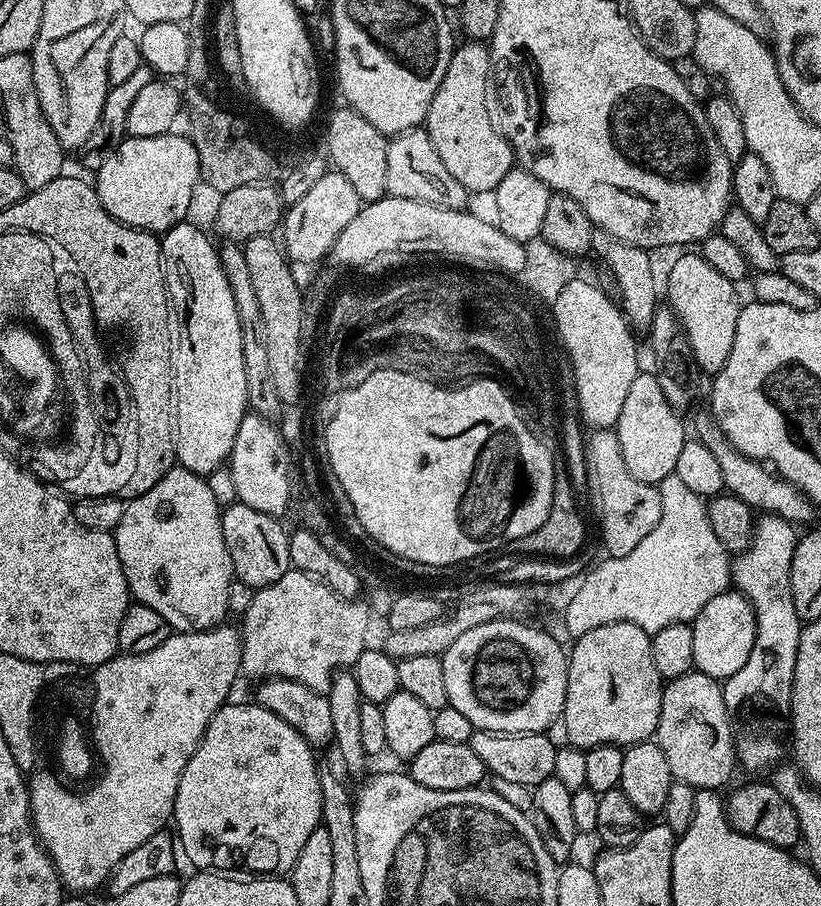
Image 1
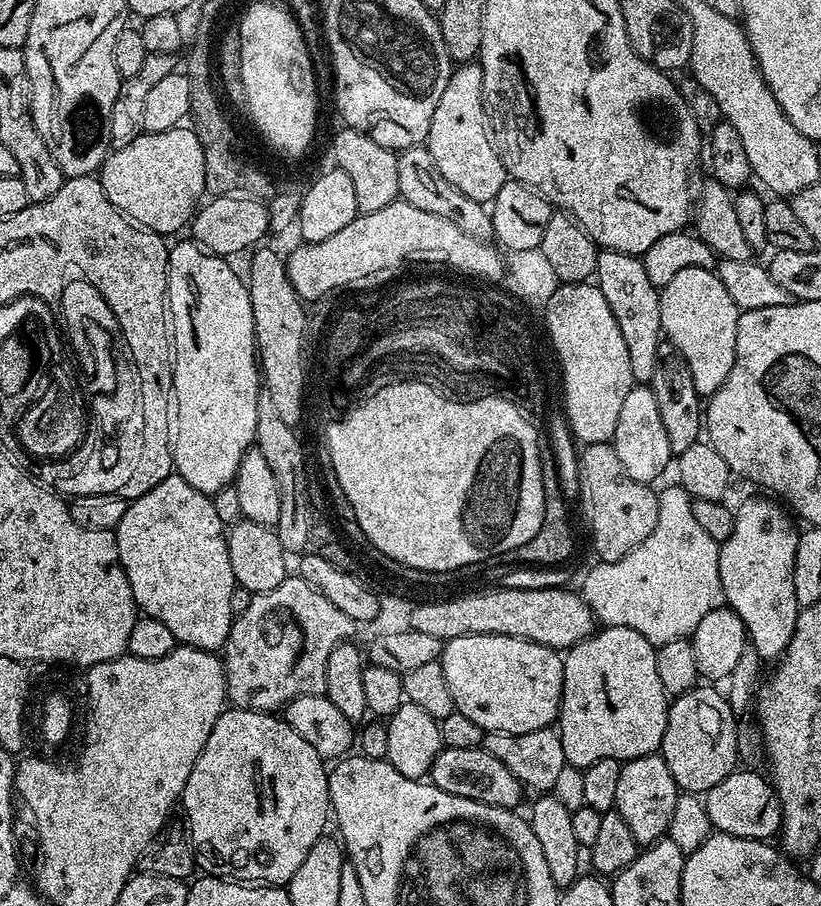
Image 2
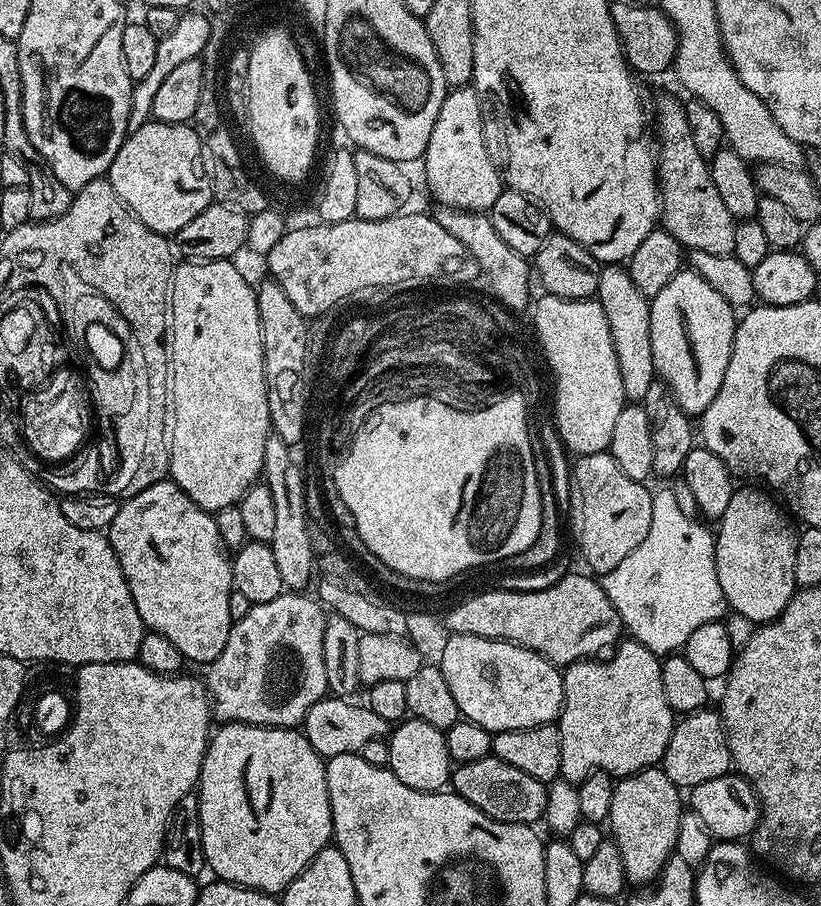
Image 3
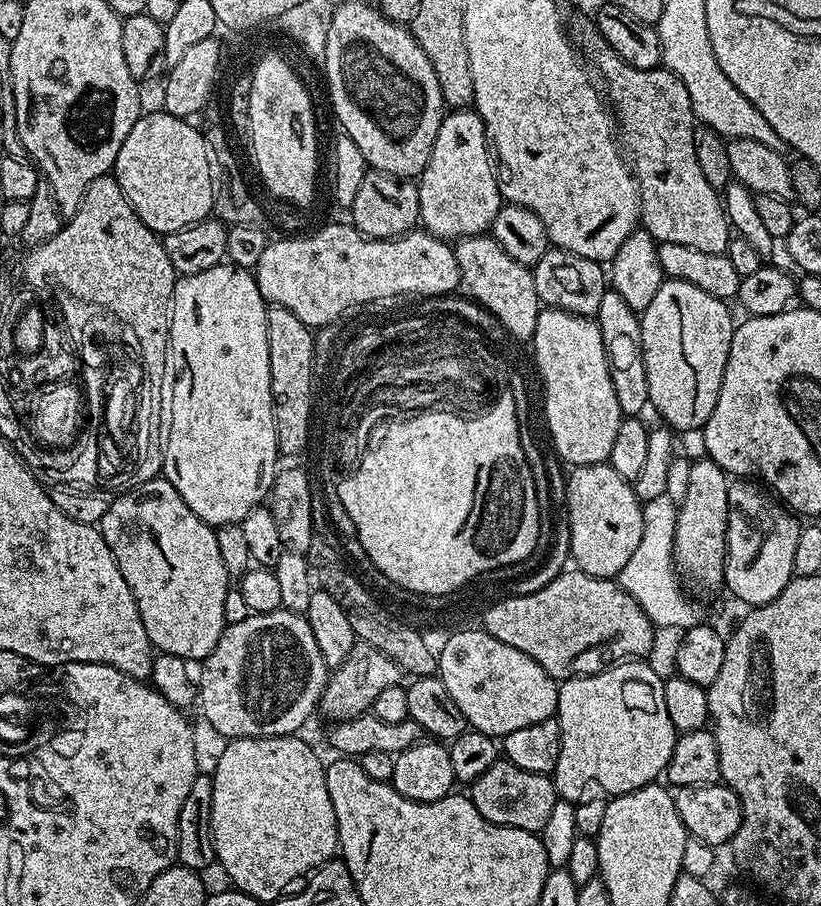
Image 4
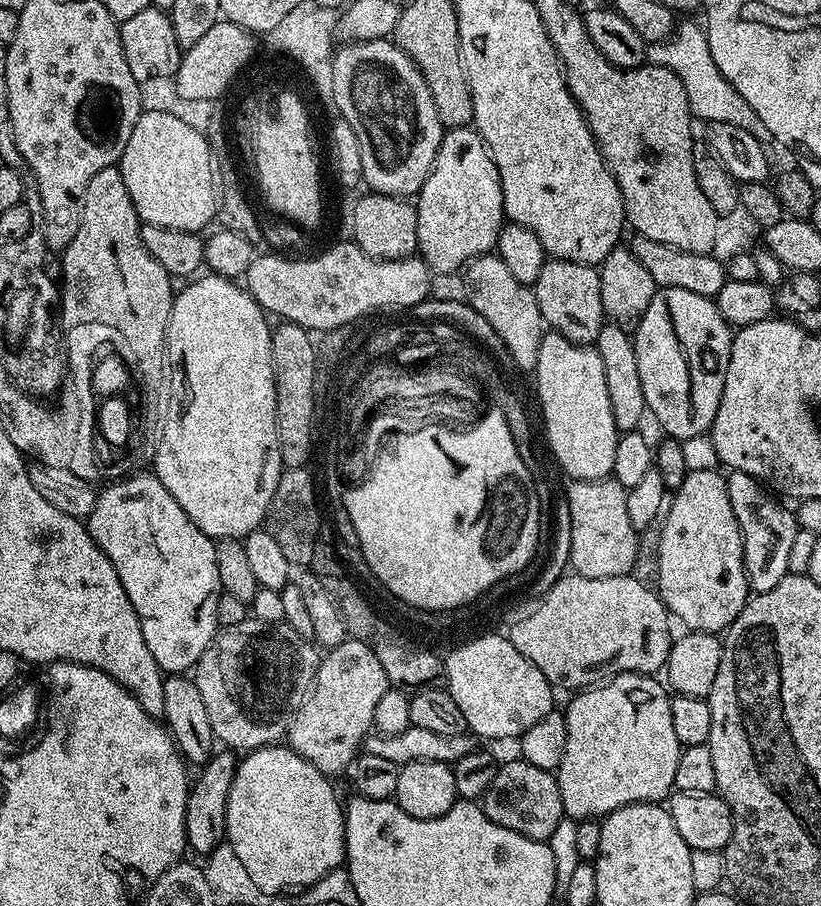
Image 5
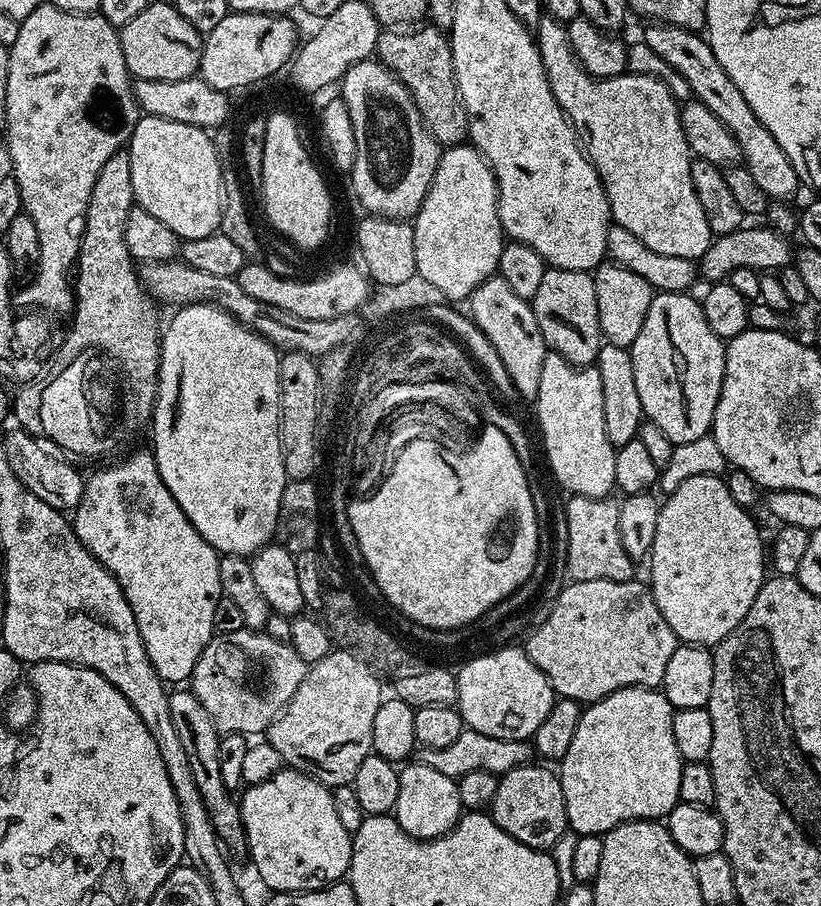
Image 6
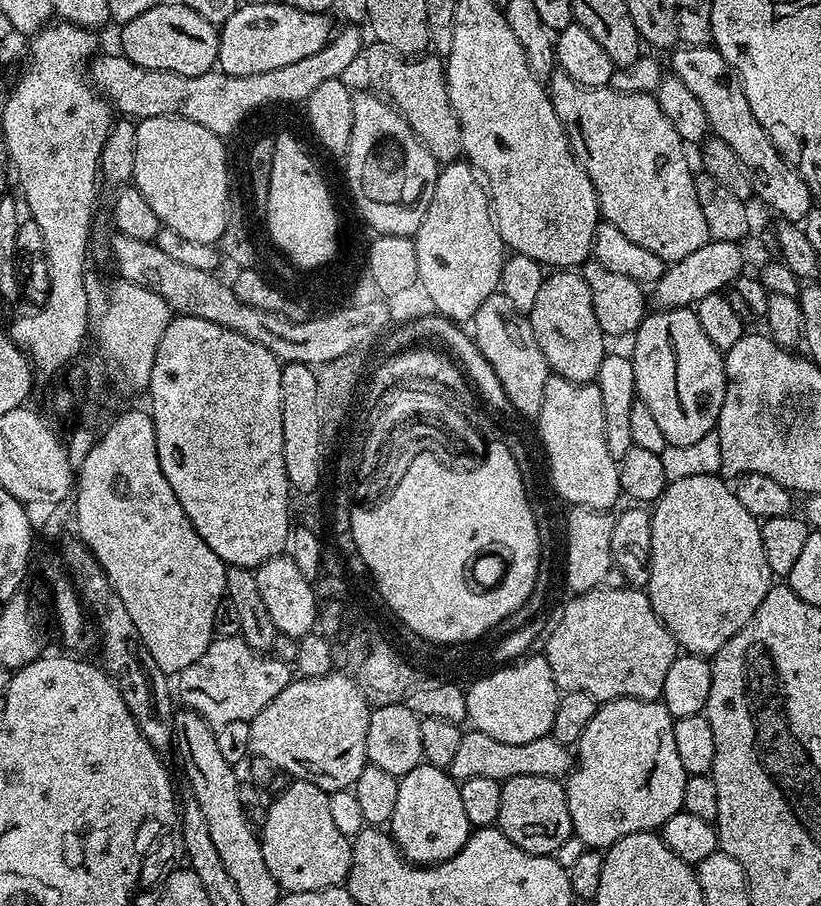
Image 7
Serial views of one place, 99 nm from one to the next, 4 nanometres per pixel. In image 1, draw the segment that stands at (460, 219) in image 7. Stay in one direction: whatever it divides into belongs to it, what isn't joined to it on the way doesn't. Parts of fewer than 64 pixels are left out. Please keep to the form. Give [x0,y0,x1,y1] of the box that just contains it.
[426,42,514,194]

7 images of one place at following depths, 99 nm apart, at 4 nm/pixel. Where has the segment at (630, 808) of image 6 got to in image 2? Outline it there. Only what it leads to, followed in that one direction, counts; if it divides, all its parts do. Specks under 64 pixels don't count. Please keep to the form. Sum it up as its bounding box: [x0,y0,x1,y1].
[558,626,670,770]

